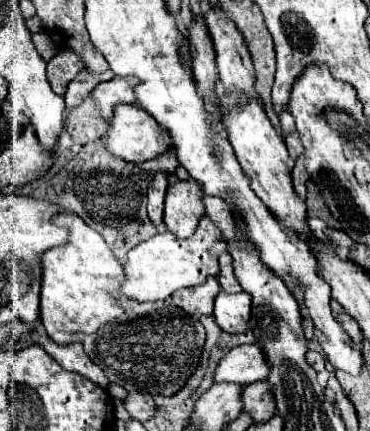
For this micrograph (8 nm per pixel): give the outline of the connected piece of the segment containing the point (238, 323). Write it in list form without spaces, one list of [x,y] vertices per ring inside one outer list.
[[[219,292],[215,298],[215,322],[229,334],[241,334],[251,318],[251,296],[247,292],[227,294]]]

